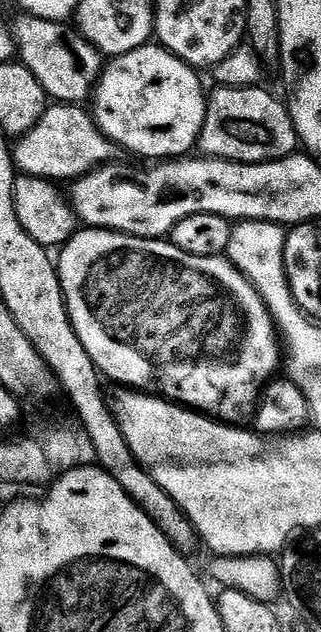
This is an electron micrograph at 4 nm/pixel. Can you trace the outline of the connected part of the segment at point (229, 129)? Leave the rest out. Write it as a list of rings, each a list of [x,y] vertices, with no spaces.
[[[263,86],[249,88],[224,88],[214,89],[207,101],[207,117],[203,129],[199,132],[198,151],[204,157],[218,158],[221,160],[238,160],[240,164],[266,164],[268,160],[277,160],[284,156],[292,155],[300,143],[299,133],[295,131],[295,123],[291,120],[288,105],[283,104],[275,96],[270,96]]]

